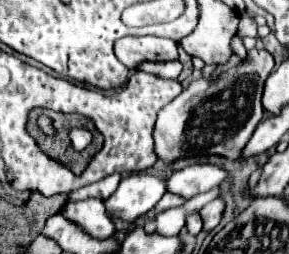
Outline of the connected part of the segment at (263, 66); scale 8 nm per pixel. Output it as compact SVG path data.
M255 47L247 51L247 57L239 65L225 71L223 75L213 77L211 81L191 81L189 87L183 89L183 93L165 105L157 115L153 127L155 155L165 165L171 165L177 159L201 155L219 155L225 159L239 157L241 149L261 121L263 83L273 67L273 55L263 47Z

